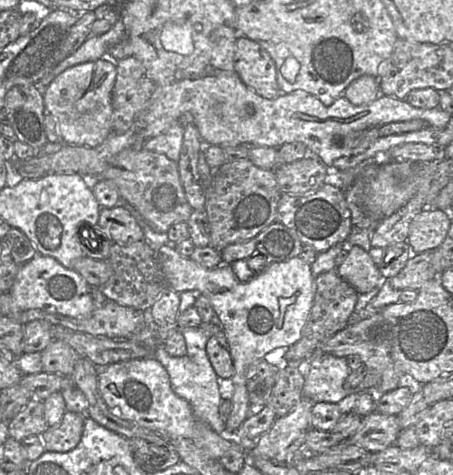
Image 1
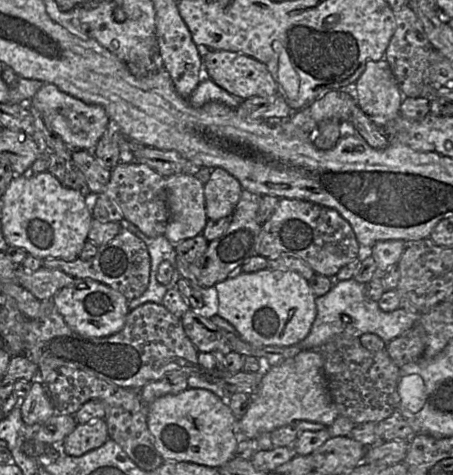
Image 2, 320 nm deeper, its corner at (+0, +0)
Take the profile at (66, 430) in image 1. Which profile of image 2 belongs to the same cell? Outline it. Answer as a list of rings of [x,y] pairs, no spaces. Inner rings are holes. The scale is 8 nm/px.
[[[91,420],[77,424],[63,439],[63,451],[68,456],[79,457],[102,446],[109,438],[106,422]]]

